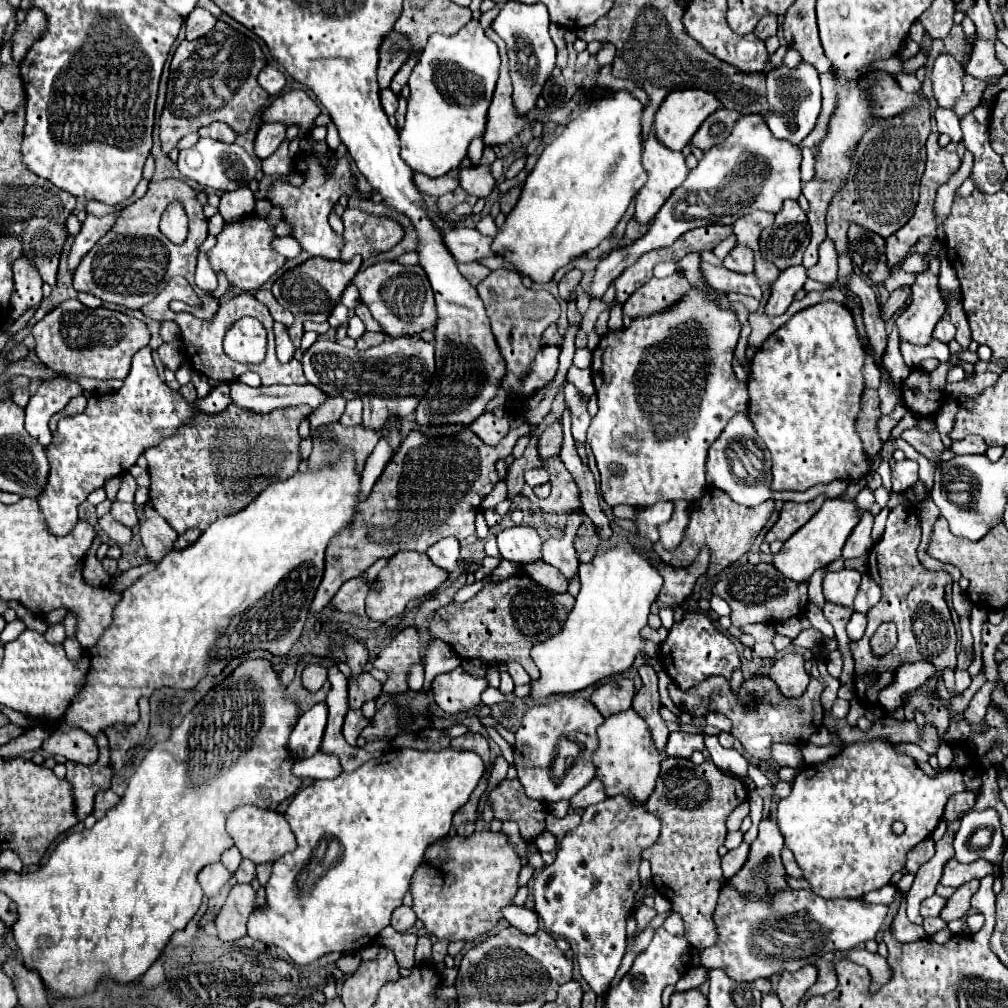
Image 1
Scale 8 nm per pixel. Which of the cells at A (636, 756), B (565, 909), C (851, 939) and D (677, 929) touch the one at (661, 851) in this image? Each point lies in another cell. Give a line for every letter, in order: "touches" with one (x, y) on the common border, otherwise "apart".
A: touches (657, 778)
B: touches (660, 829)
C: touches (714, 921)
D: touches (682, 920)

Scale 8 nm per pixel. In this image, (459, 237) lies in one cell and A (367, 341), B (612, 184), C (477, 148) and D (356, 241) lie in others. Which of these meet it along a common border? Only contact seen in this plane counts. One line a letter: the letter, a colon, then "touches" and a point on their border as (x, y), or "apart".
A: apart
B: touches (491, 247)
C: apart
D: apart

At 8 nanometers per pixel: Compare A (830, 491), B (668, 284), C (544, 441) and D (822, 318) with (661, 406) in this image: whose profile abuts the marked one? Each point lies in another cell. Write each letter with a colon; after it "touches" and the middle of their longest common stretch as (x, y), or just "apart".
A: touches (714, 441)
B: touches (664, 309)
C: apart
D: touches (748, 396)

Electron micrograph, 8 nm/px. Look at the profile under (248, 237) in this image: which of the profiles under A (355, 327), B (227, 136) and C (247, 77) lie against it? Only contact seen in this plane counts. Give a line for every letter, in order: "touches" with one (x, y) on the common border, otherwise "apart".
A: apart
B: apart
C: apart

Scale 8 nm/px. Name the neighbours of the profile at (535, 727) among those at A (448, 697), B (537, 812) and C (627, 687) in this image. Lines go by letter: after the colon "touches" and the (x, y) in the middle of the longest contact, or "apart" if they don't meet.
A: apart
B: touches (528, 795)
C: touches (597, 708)

